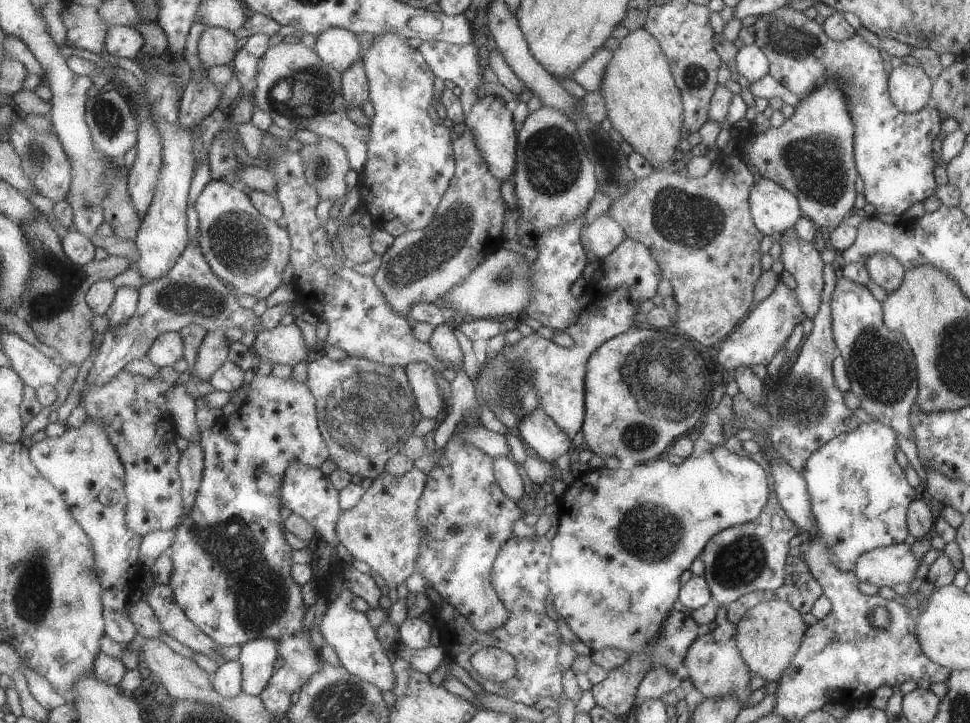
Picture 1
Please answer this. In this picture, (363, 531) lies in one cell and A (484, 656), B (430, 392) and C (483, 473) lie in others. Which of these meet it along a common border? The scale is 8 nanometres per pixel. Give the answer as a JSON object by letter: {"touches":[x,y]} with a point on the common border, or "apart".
{"A":"apart","B":"apart","C":{"touches":[418,522]}}

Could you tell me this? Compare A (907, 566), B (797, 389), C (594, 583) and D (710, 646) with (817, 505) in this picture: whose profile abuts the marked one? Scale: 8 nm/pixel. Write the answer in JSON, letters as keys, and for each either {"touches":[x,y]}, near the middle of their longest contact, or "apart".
{"A":{"touches":[872,549]},"B":{"touches":[824,443]},"C":"apart","D":"apart"}

